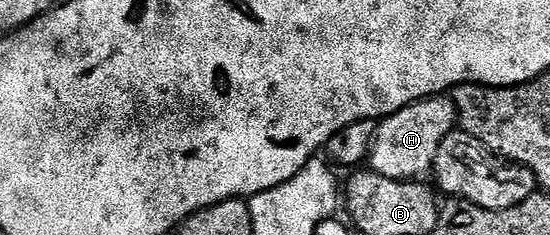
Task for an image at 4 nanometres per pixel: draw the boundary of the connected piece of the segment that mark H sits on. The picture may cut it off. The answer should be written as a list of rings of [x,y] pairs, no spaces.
[[[448,94],[430,96],[426,100],[419,100],[416,104],[411,104],[402,110],[398,110],[392,116],[384,117],[383,120],[379,121],[376,140],[372,143],[371,171],[391,180],[424,178],[424,175],[429,175],[432,172],[432,163],[438,154],[438,146],[442,146],[442,138],[446,138],[446,134],[450,134],[457,127],[457,124],[456,107],[451,95]]]

